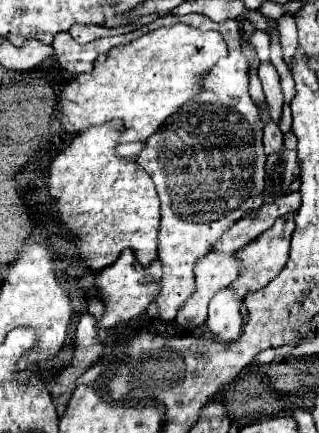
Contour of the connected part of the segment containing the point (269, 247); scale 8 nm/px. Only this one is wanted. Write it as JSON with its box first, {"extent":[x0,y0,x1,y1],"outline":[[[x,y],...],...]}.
{"extent":[231,213,295,301],"outline":[[[288,213],[285,217],[279,217],[271,229],[261,233],[257,241],[251,241],[249,245],[245,245],[245,249],[237,251],[237,257],[241,257],[241,277],[237,277],[237,281],[231,283],[231,289],[237,289],[237,297],[241,297],[241,301],[245,299],[245,295],[273,281],[277,273],[283,269],[283,265],[287,263],[285,259],[289,257],[289,241],[291,241],[293,229],[295,229],[294,215]]]}

